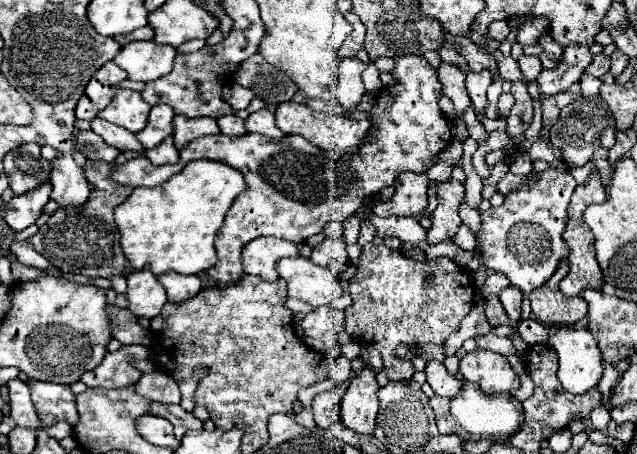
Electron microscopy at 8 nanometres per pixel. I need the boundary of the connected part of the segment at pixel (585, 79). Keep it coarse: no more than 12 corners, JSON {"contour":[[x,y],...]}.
{"contour":[[584,74],[580,78],[584,96],[598,96],[598,78]]}

